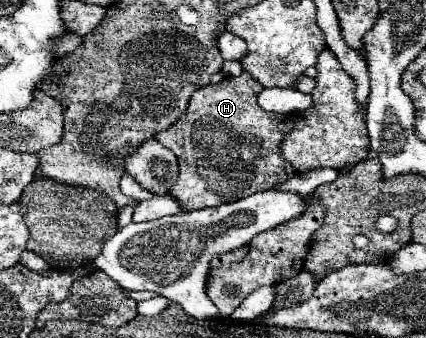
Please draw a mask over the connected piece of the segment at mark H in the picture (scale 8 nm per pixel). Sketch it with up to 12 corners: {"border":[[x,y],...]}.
{"border":[[249,73],[191,95],[155,139],[179,159],[185,211],[295,175],[289,113]]}

